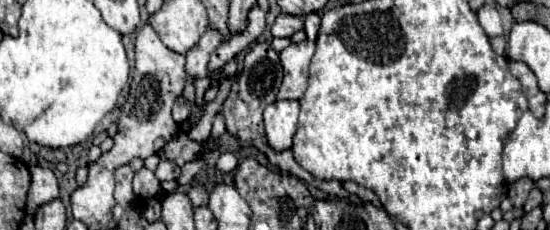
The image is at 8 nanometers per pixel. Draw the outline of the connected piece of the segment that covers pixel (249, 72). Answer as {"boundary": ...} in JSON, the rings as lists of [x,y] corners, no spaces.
{"boundary":[[[255,42],[255,46],[247,52],[245,56],[245,62],[243,62],[243,72],[239,76],[235,76],[233,80],[233,86],[231,86],[231,92],[221,108],[221,114],[225,116],[225,126],[227,126],[227,132],[231,136],[235,136],[237,140],[241,140],[243,144],[247,146],[257,146],[261,152],[267,154],[269,162],[275,164],[277,168],[285,170],[285,172],[291,172],[293,176],[305,180],[307,184],[313,184],[317,188],[321,188],[323,192],[327,192],[329,196],[339,196],[339,198],[347,198],[349,192],[341,186],[339,180],[317,180],[313,178],[303,166],[299,166],[293,158],[291,149],[284,150],[282,152],[273,152],[267,142],[265,142],[265,136],[263,136],[263,110],[267,104],[273,104],[275,102],[275,96],[277,96],[277,90],[279,90],[279,84],[281,84],[281,78],[283,78],[283,68],[281,68],[281,62],[279,62],[279,54],[265,42]]]}

